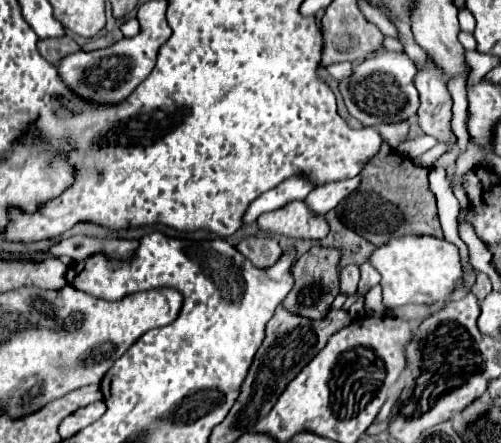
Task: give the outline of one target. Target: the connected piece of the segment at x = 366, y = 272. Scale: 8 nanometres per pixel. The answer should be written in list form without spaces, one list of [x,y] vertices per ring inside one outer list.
[[[371,262],[361,264],[361,280],[359,280],[359,290],[361,290],[361,294],[365,294],[371,286],[379,284],[379,280],[381,280],[381,274],[371,266]]]

